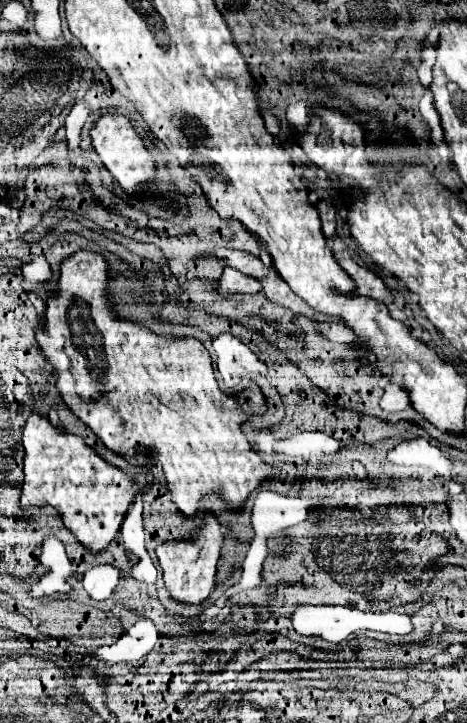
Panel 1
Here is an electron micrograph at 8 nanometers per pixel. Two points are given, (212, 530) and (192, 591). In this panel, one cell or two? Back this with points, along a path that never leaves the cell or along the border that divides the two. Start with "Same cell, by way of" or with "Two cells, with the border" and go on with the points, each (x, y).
Same cell, by way of (197, 568)

